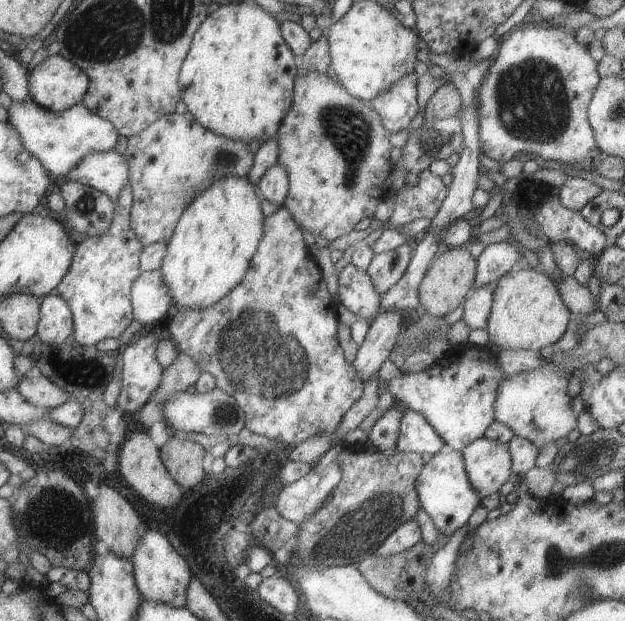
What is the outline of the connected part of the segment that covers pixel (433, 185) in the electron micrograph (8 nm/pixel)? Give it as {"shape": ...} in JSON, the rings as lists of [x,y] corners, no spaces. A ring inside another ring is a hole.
{"shape":[[[429,170],[421,171],[416,185],[404,184],[392,196],[394,208],[386,222],[392,227],[398,227],[420,217],[432,219],[440,209],[446,192],[447,187],[440,176]]]}

